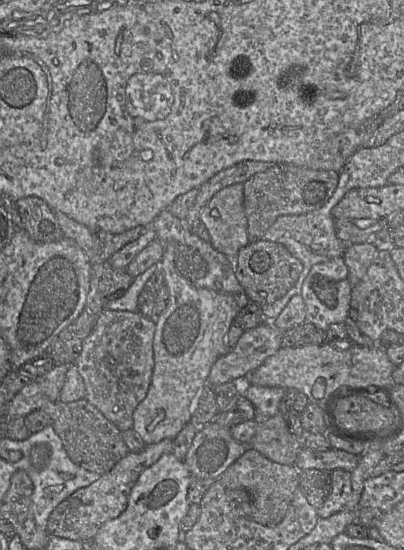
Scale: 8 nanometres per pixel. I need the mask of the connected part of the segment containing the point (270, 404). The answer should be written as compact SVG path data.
M248 377L238 378L233 382L239 395L245 396L255 407L254 419L258 423L280 413L280 401L285 395L285 388L251 385Z

